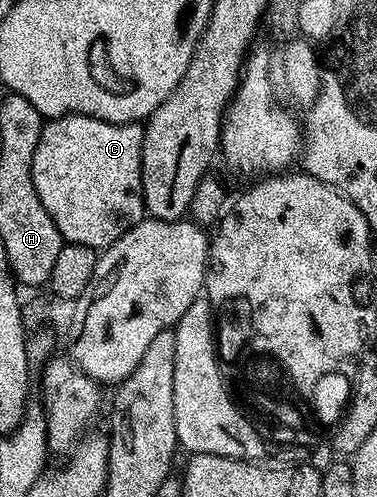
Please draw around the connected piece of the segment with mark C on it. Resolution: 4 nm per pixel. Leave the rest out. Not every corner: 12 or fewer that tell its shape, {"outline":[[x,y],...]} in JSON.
{"outline":[[55,117],[31,175],[62,242],[146,220],[145,125]]}

